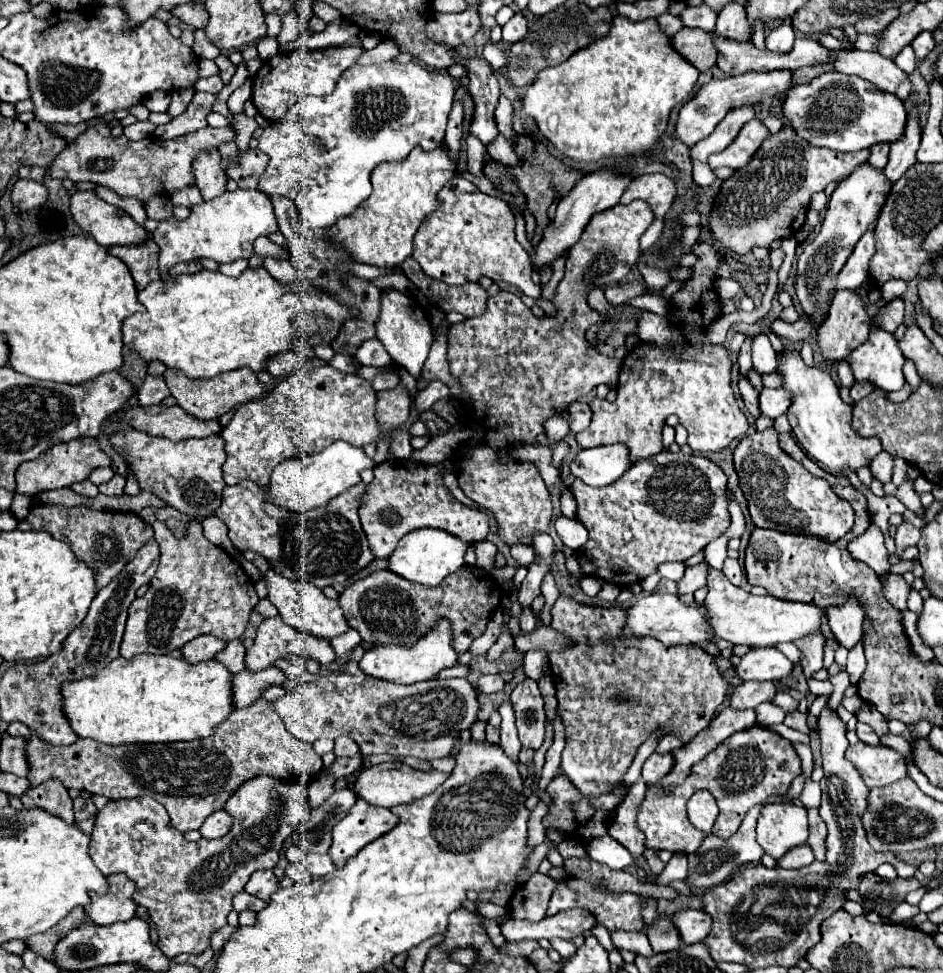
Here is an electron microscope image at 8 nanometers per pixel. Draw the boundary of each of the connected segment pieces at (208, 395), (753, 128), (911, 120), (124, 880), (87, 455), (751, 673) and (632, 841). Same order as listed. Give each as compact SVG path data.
M167 368L165 380L167 380L167 386L169 386L173 398L177 400L177 404L185 412L193 414L199 420L217 420L219 416L233 410L235 406L245 404L249 400L257 400L257 398L267 394L267 386L259 382L259 378L255 376L253 370L247 370L247 368L239 368L239 370L227 372L227 374L219 374L217 378L211 378L211 380L193 380L193 378L187 378L185 374L179 374L179 370Z
M753 118L751 122L747 122L743 126L739 136L735 138L735 142L731 146L727 146L727 150L713 154L709 158L709 166L713 170L721 168L721 166L729 166L729 168L747 166L747 162L751 162L751 158L757 154L757 150L761 146L761 142L767 140L769 134L771 134L769 128L759 118Z
M913 104L911 112L907 116L907 126L905 126L905 134L899 142L891 144L891 152L889 152L889 162L885 166L885 174L891 182L895 182L911 164L915 164L915 152L919 148L919 140L921 140L921 126L919 126L919 106Z
M111 874L107 878L111 888L105 894L91 894L91 904L85 908L87 918L99 926L135 918L139 904L133 900L133 892L137 886L125 874Z
M77 438L71 442L61 442L61 444L55 444L49 450L49 454L45 452L39 458L23 462L17 468L17 490L15 492L35 496L45 490L65 488L65 486L71 486L73 482L87 480L91 470L95 470L99 466L111 466L111 458L101 450L97 438Z
M777 648L749 650L737 664L741 680L783 680L793 676L795 664Z
M639 778L629 788L629 794L619 804L619 808L615 810L613 820L609 824L609 836L615 838L621 846L625 846L633 858L639 858L645 852L645 836L637 828L637 822L635 822L635 812L645 796L645 788L647 788L647 784Z

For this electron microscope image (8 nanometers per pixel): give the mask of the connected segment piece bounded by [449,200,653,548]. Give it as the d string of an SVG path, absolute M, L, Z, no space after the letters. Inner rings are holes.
M635 200L627 206L615 204L613 208L595 214L583 230L579 242L569 250L565 278L559 282L553 298L553 306L557 310L553 316L537 317L520 296L501 290L487 300L487 310L481 316L453 324L449 330L449 368L451 374L459 380L461 392L469 392L469 424L473 430L471 438L465 442L465 446L469 446L469 454L457 462L459 486L471 500L493 512L497 534L509 548L515 544L529 544L533 534L547 532L553 516L549 490L537 466L533 462L513 460L511 446L537 444L537 436L545 434L543 422L547 418L559 416L571 402L587 396L599 384L617 388L621 360L597 354L597 350L591 348L591 344L585 340L585 330L603 320L603 316L591 310L585 300L591 288L615 284L631 270L631 266L641 256L639 238L651 226L651 222L651 208L643 200Z

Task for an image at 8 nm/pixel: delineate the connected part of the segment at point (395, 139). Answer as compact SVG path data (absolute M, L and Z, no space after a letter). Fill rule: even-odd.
M395 60L371 64L371 66L351 66L345 70L329 96L315 98L307 96L299 100L291 110L279 120L269 124L261 138L259 148L271 158L267 170L259 180L259 190L269 196L293 198L299 214L299 224L309 230L329 228L341 216L353 214L353 210L369 198L371 170L381 162L403 160L415 146L423 150L433 150L443 142L447 114L451 110L453 94L457 84L467 84L467 80L453 80L437 70L427 70L417 62L399 64ZM315 138L321 138L323 148L317 146Z

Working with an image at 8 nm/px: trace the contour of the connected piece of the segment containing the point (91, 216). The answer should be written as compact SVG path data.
M93 190L75 192L71 196L71 214L79 228L93 236L101 246L141 244L149 238L149 232L141 228L129 214L97 198Z

